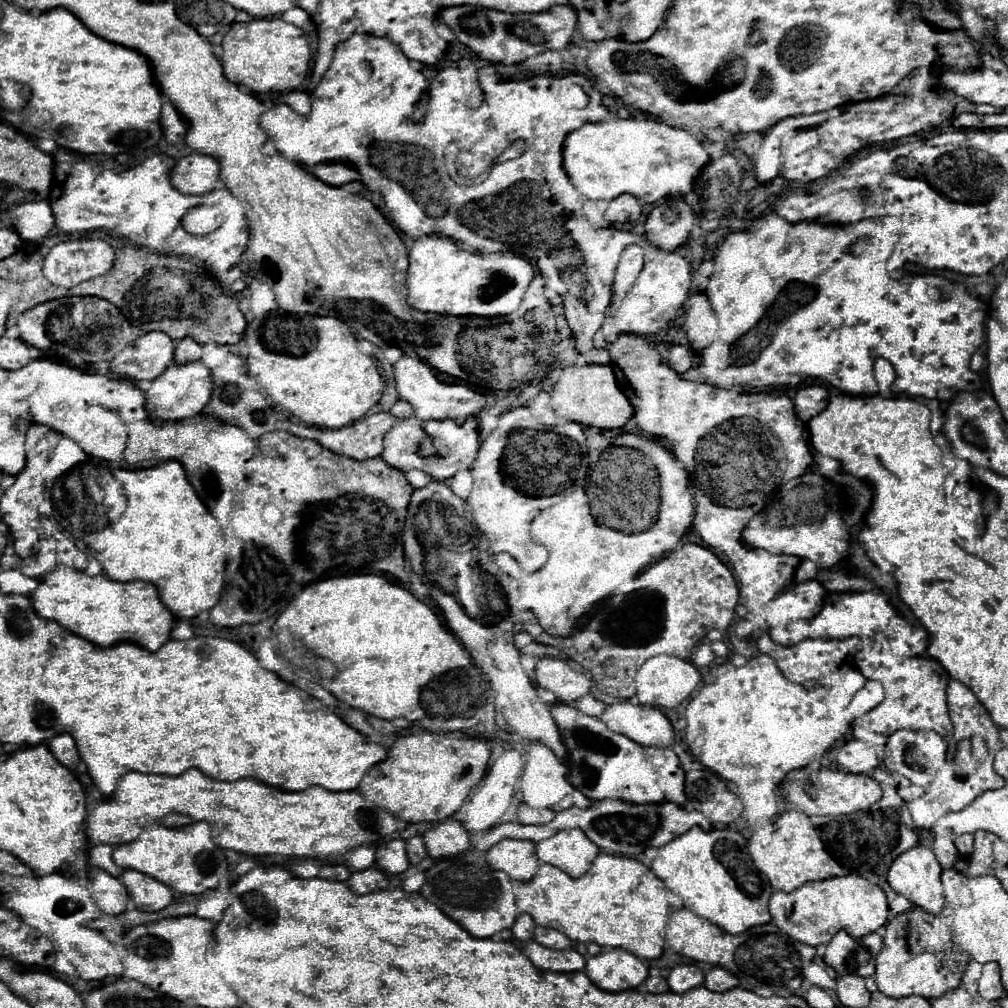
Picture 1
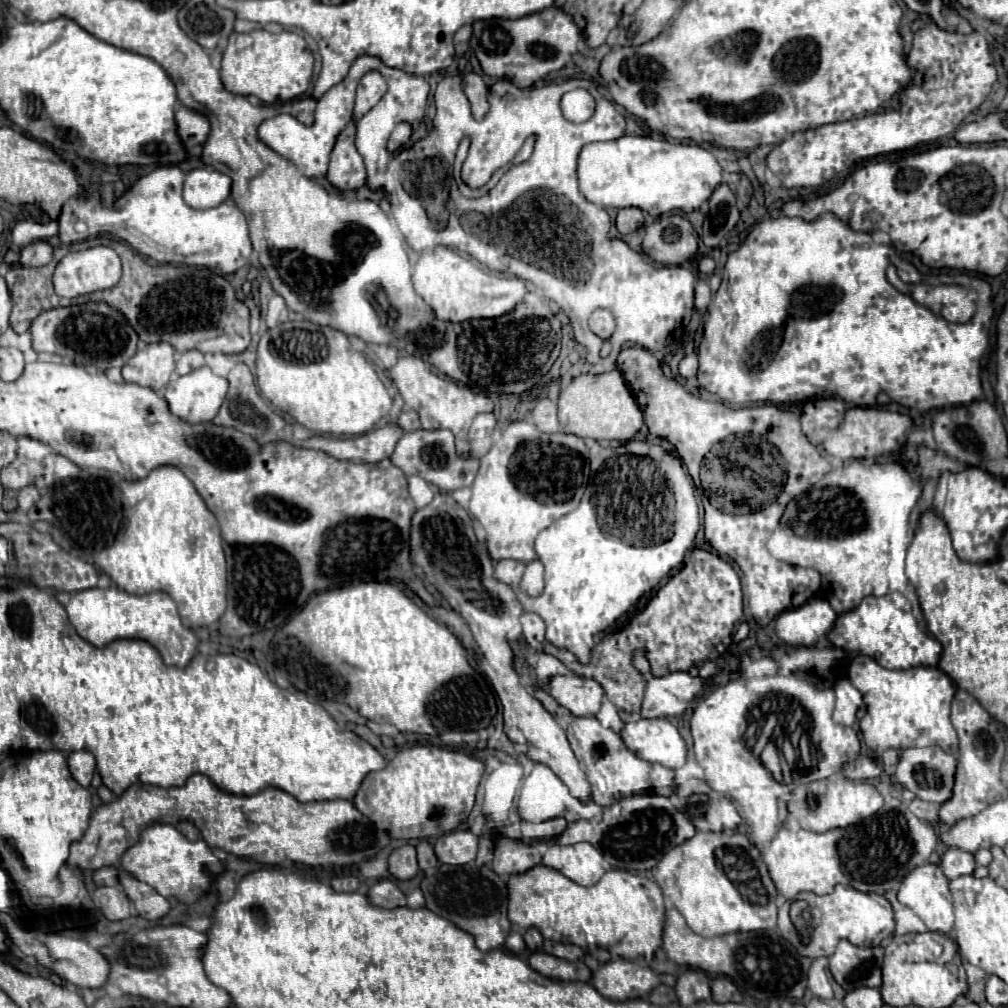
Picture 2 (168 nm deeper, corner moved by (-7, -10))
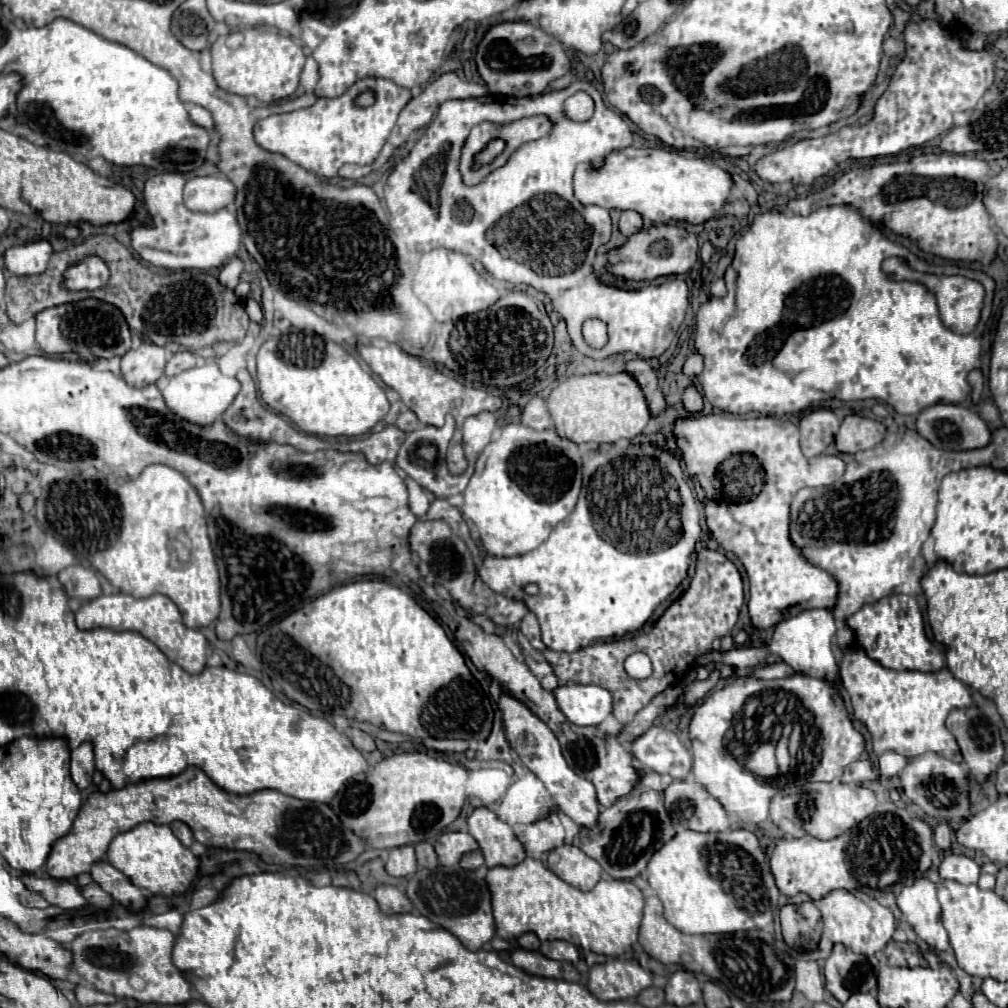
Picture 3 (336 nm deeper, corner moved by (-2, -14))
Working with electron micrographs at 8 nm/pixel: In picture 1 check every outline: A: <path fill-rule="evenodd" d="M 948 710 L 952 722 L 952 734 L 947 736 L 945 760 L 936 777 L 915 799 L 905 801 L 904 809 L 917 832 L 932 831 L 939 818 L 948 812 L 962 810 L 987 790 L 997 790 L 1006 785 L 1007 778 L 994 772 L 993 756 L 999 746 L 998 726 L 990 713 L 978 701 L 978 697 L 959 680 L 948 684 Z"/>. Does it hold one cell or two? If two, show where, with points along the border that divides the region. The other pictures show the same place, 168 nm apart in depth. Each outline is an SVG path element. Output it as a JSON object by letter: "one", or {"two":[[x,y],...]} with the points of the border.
{"A":"one"}

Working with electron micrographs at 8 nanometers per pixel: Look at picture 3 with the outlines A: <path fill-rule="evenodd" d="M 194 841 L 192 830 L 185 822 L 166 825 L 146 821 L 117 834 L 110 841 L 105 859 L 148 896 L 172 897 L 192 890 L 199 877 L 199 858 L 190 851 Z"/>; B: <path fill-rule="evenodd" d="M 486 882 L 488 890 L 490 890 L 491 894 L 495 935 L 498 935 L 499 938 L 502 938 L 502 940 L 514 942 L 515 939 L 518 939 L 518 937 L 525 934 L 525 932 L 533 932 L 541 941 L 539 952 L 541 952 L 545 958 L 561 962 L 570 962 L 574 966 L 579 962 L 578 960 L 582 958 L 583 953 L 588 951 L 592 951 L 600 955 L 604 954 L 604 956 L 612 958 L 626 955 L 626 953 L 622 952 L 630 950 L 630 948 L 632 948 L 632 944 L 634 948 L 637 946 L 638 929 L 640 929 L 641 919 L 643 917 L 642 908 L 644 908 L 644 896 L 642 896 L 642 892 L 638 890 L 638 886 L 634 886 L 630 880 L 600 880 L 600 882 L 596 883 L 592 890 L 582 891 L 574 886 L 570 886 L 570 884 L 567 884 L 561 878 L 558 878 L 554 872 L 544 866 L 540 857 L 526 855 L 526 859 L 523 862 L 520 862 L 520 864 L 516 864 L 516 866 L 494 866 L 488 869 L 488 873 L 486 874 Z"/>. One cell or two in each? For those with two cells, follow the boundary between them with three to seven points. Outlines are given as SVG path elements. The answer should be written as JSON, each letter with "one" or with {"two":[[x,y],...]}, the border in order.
{"A":{"two":[[169,825],[175,837],[189,847]]},"B":{"two":[[541,941],[563,939],[573,943],[583,952]]}}

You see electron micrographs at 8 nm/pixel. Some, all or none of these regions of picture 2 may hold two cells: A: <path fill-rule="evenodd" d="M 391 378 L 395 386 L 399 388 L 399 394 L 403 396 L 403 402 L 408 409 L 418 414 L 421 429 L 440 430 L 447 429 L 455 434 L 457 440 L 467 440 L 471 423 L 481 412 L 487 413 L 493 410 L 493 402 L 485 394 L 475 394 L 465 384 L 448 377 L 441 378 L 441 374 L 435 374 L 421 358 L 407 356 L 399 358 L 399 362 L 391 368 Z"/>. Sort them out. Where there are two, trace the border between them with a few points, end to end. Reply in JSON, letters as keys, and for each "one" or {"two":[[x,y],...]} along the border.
{"A":"one"}

